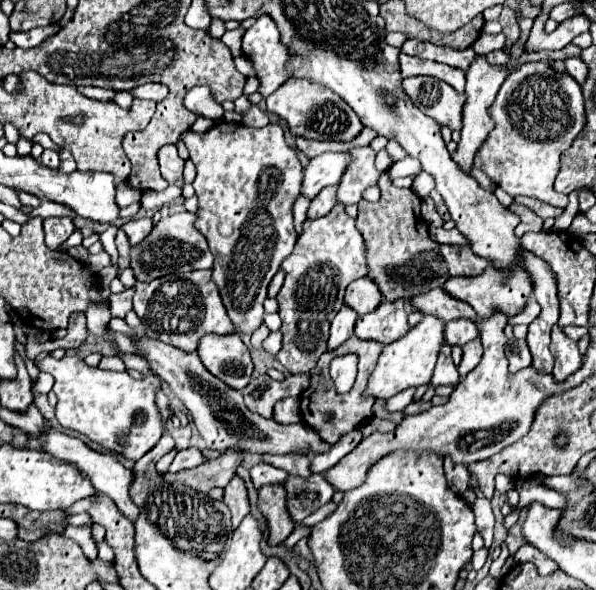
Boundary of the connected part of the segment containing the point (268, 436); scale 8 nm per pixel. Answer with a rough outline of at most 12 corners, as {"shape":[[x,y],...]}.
{"shape":[[141,336],[151,370],[189,408],[209,448],[331,448],[301,422],[249,412],[197,352]]}

